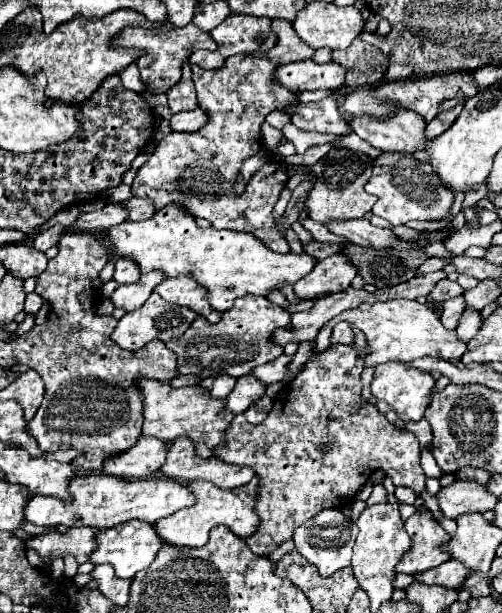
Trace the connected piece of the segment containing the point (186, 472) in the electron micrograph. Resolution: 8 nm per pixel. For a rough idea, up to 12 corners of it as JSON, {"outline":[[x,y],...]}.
{"outline":[[175,438],[159,472],[179,484],[247,484],[255,472],[215,456],[199,458],[189,438]]}

